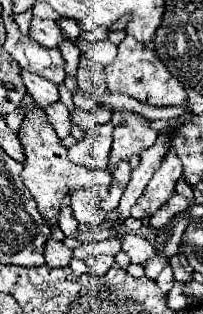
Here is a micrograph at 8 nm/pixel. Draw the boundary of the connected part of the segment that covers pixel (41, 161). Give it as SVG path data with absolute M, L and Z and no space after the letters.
M39 107L25 109L25 117L23 117L23 123L19 129L19 139L25 149L25 163L23 163L21 179L23 179L25 187L31 191L31 195L35 197L39 213L43 215L47 225L57 223L57 213L63 205L69 205L73 191L91 189L98 195L102 187L109 187L111 184L112 175L107 170L88 169L75 165L67 159L67 149L63 147L53 125L49 123L47 113Z

